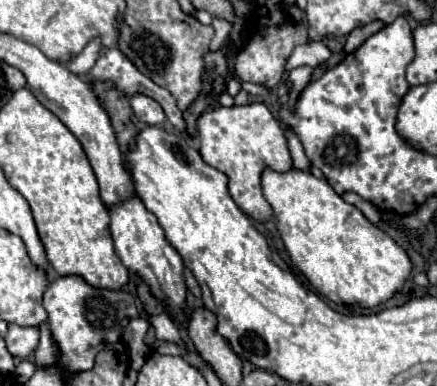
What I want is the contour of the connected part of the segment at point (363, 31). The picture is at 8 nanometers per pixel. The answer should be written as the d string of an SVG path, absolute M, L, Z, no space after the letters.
M371 22L371 24L365 24L365 26L361 26L361 28L357 28L355 32L351 32L349 36L347 36L347 42L345 42L345 46L343 46L343 52L345 54L349 54L349 52L353 52L355 48L359 48L371 34L375 34L375 32L379 32L381 28L383 28L385 24L383 22Z

